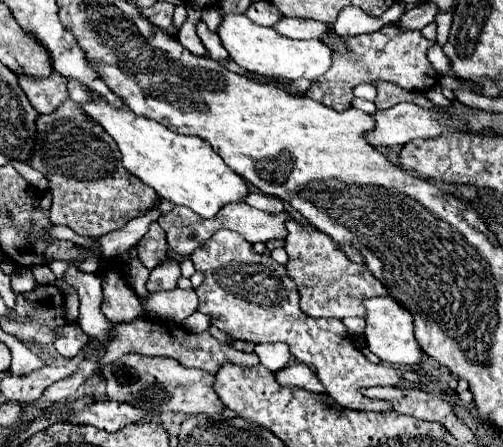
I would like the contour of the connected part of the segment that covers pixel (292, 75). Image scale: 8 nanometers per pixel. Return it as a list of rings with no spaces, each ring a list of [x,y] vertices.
[[[227,14],[215,30],[221,38],[223,48],[229,52],[231,60],[237,62],[243,70],[261,74],[261,76],[281,76],[289,80],[315,80],[325,74],[331,66],[331,50],[319,40],[291,40],[279,36],[273,28],[257,26],[245,14]]]

